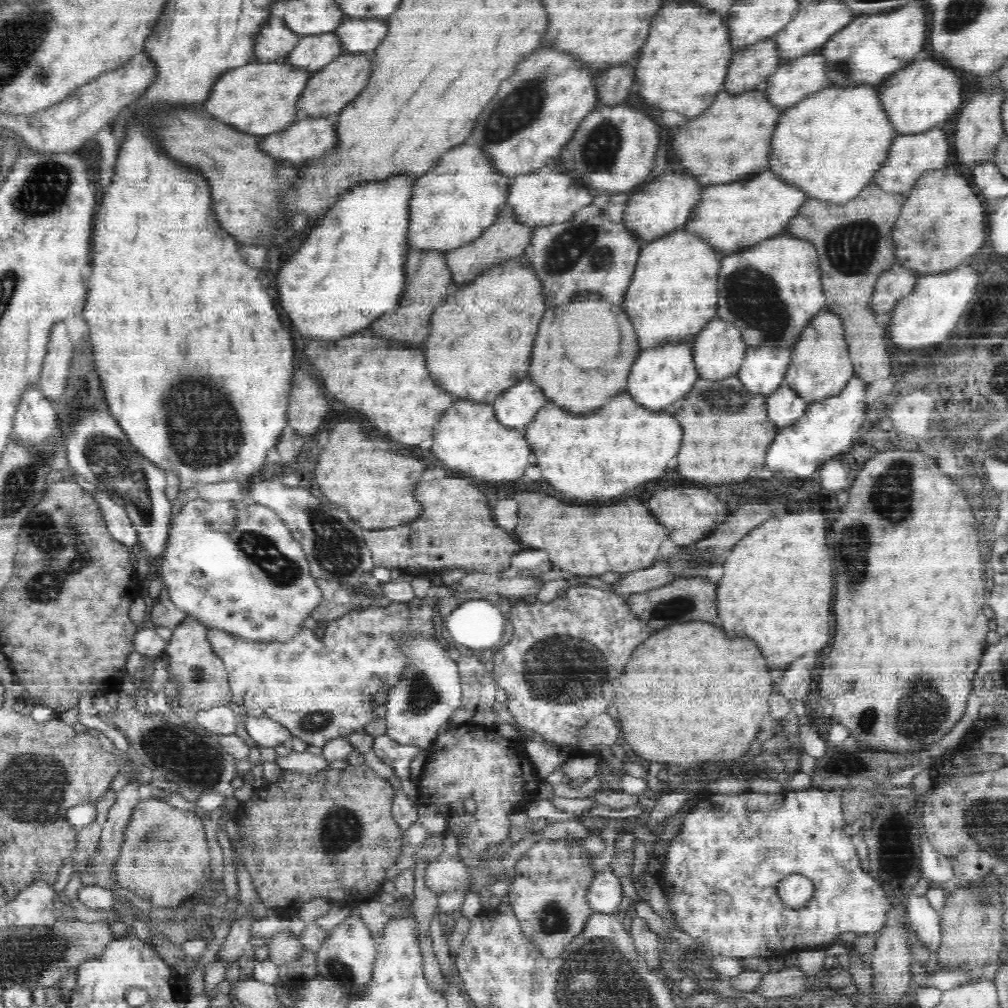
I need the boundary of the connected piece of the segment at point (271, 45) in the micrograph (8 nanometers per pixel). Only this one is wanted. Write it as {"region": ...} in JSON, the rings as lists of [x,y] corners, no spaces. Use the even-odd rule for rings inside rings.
{"region":[[[271,15],[255,36],[255,59],[266,63],[285,63],[292,49],[298,45],[299,35],[286,27],[283,19]]]}

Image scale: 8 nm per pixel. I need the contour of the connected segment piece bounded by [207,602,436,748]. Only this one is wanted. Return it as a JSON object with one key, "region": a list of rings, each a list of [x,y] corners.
{"region":[[[394,602],[386,608],[358,608],[357,611],[329,622],[324,632],[318,633],[304,627],[301,630],[297,636],[284,643],[250,642],[216,628],[209,629],[207,637],[214,652],[225,665],[233,696],[232,705],[244,711],[262,710],[266,717],[285,725],[292,732],[292,738],[318,748],[333,738],[362,731],[370,720],[380,715],[389,690],[402,682],[402,672],[408,664],[406,658],[396,650],[396,634],[400,634],[402,630],[416,630],[432,636],[436,634],[432,624],[432,608],[424,604],[412,612],[406,608],[406,602]]]}

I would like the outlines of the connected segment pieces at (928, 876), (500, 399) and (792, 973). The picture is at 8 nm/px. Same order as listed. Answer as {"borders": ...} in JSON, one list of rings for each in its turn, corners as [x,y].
{"borders":[[[[927,838],[921,840],[919,851],[919,871],[924,880],[928,880],[932,885],[957,880],[950,859],[937,852]]],[[[520,380],[507,388],[493,400],[495,418],[504,426],[524,428],[534,420],[538,411],[548,400],[530,384],[530,380]]],[[[785,967],[780,972],[763,974],[755,991],[765,999],[778,996],[797,997],[806,992],[806,977],[798,968]]]]}

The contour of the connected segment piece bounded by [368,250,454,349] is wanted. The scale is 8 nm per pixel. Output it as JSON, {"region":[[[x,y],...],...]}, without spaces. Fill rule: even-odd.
{"region":[[[418,250],[406,254],[403,272],[406,275],[405,288],[398,308],[377,318],[368,329],[387,342],[420,349],[424,346],[429,332],[431,313],[451,295],[450,290],[454,287],[452,274],[446,264],[445,252]]]}

